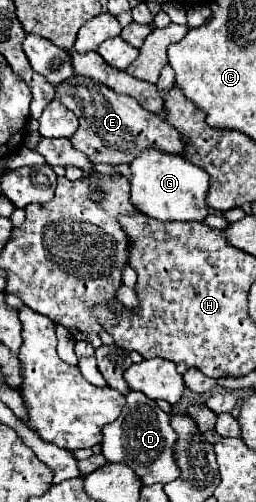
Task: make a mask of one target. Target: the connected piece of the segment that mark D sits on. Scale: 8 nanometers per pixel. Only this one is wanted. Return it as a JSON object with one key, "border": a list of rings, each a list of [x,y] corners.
{"border":[[[130,391],[120,417],[102,429],[102,455],[108,462],[128,465],[144,485],[170,483],[180,475],[174,461],[176,439],[178,435],[170,427],[170,413],[164,413],[144,393]]]}

